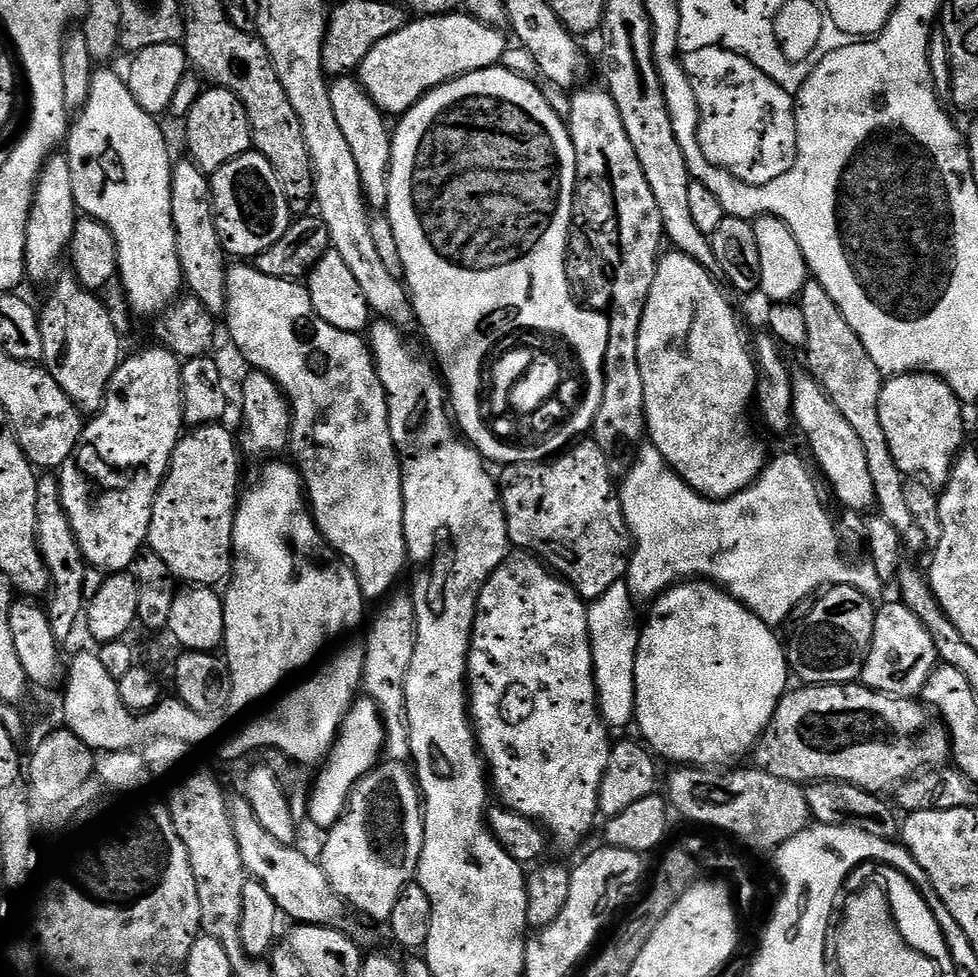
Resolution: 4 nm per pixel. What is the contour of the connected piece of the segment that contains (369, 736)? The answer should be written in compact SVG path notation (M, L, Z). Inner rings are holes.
M371 698L357 699L348 711L340 732L336 735L336 743L332 745L328 759L323 761L319 769L320 777L314 780L314 787L310 797L311 807L316 808L316 824L323 830L331 830L344 815L348 800L356 788L356 784L366 773L372 771L381 763L386 752L386 735L384 733L384 719L380 716L380 707Z

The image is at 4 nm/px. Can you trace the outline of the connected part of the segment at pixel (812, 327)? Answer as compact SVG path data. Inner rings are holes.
M809 278L799 294L798 303L802 315L806 318L806 336L808 342L807 371L811 372L822 390L838 406L842 418L850 422L850 427L862 438L862 446L866 450L866 459L870 465L870 478L874 478L874 494L876 508L894 530L898 530L900 543L905 549L920 552L929 547L926 534L914 522L914 514L906 507L906 477L898 470L894 462L894 454L890 452L890 442L886 442L886 430L882 430L882 418L878 418L878 398L880 392L876 388L876 380L882 375L878 366L874 366L874 358L866 354L866 346L862 346L862 338L854 334L854 326L846 322L842 310L826 294L826 286L822 286L814 278Z

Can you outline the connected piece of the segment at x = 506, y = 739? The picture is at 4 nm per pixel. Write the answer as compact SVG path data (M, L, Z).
M513 551L505 556L503 562L493 570L492 576L482 586L480 597L476 603L476 621L472 627L472 648L468 651L468 683L470 685L470 715L472 723L476 730L476 742L480 745L481 753L486 761L487 767L490 769L490 780L494 785L494 792L500 795L499 803L503 807L514 810L518 814L522 814L526 818L536 821L553 841L556 840L564 848L572 848L575 844L580 844L584 840L584 835L595 826L596 820L600 816L600 807L598 806L598 790L602 786L602 778L606 774L606 766L610 766L610 754L612 753L613 737L610 738L610 729L604 722L603 716L600 714L600 701L596 698L596 672L592 668L592 643L590 642L590 634L588 633L588 604L573 590L572 585L567 580L561 578L557 573L553 572L547 564L536 559L530 552Z

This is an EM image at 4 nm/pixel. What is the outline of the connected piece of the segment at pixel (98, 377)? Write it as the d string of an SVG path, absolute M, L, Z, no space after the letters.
M67 275L49 290L48 301L38 312L44 351L42 364L81 413L95 414L104 404L110 378L122 359L122 332L114 326L112 313L99 295L85 288L75 275Z

